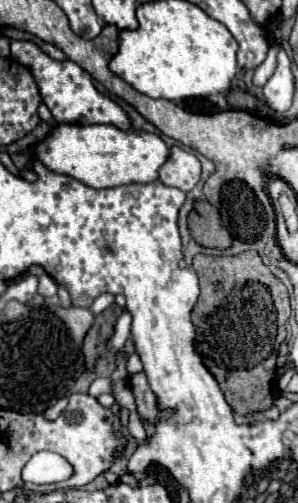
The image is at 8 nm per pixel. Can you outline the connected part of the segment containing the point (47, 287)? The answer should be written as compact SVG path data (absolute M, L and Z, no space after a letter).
M43 273L43 275L39 277L39 293L45 295L45 297L51 297L51 295L57 293L57 283L55 283L55 279L53 279L51 275Z

